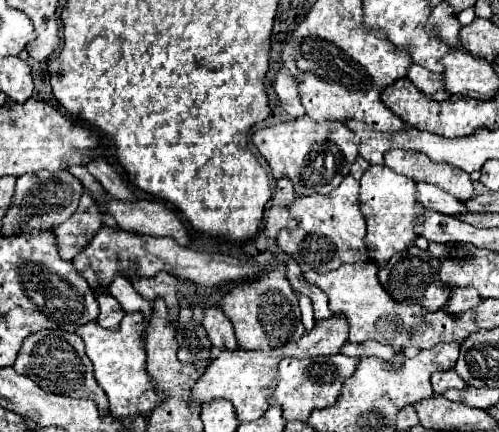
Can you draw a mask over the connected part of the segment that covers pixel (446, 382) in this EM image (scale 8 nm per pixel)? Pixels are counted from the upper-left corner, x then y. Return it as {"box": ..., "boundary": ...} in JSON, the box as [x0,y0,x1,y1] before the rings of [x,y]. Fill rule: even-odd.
{"box":[431,369,465,395],"boundary":[[[451,369],[451,371],[439,371],[431,375],[431,383],[433,383],[433,393],[441,395],[447,389],[461,389],[465,387],[465,381],[461,381],[461,377]]]}

